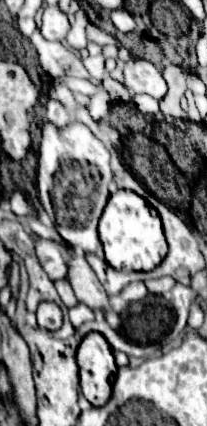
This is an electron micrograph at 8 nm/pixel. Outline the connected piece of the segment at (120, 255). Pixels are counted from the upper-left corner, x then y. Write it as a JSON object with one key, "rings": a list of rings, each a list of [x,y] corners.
{"rings":[[[117,190],[109,196],[99,220],[99,238],[103,242],[105,260],[117,270],[129,268],[147,272],[153,270],[167,254],[167,242],[157,210],[131,190]]]}

